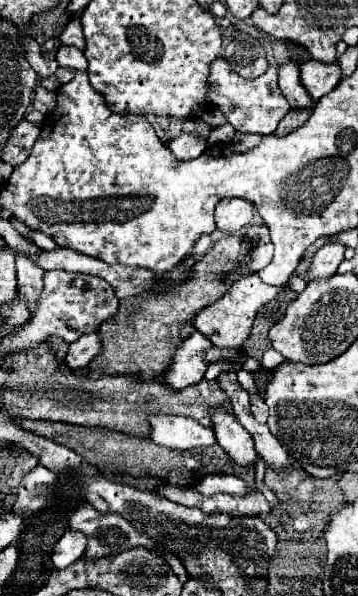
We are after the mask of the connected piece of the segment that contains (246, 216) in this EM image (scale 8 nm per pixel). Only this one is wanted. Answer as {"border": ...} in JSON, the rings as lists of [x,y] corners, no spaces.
{"border":[[[221,199],[215,207],[217,229],[223,233],[235,233],[249,225],[253,217],[253,203],[245,199]]]}

